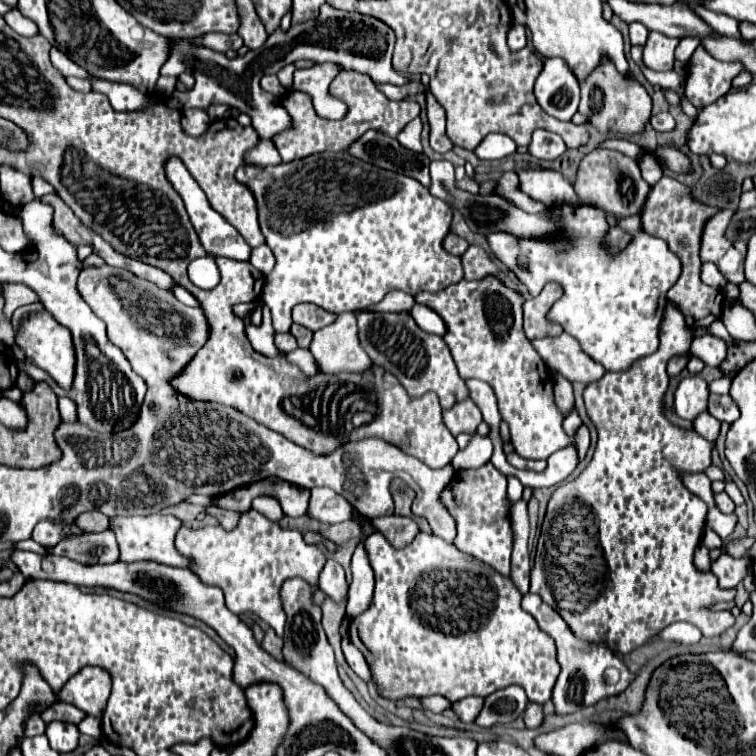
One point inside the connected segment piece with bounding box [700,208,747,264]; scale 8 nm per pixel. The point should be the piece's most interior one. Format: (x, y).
(714, 244)

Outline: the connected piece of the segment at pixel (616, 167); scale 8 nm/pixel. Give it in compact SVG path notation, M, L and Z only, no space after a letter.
M602 148L592 150L590 154L586 154L582 158L578 172L576 172L576 180L572 182L572 186L580 200L600 206L608 214L616 216L616 220L622 220L628 216L638 216L646 204L648 194L650 194L650 186L640 176L638 160L628 158L622 152L602 150Z

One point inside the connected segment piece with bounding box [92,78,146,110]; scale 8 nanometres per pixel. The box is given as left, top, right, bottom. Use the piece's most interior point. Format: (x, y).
(122, 96)

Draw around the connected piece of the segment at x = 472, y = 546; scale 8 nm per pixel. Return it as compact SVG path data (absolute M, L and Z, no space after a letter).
M486 462L474 470L458 470L452 482L440 492L440 502L446 506L456 522L458 536L456 548L476 556L492 566L498 573L508 576L511 570L511 554L514 532L510 522L510 500L506 492L506 476L498 472L492 462Z

